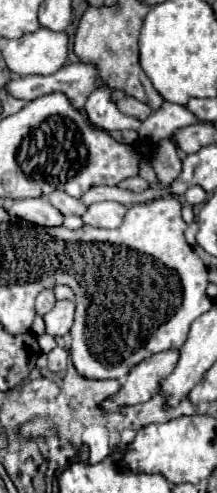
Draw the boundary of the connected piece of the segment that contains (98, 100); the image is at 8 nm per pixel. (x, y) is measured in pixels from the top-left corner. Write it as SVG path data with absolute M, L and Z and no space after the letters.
M96 88L88 100L86 100L86 114L90 118L90 122L94 122L96 126L104 128L104 130L138 130L140 120L132 118L132 116L124 116L116 104L110 98L110 90L108 88Z

